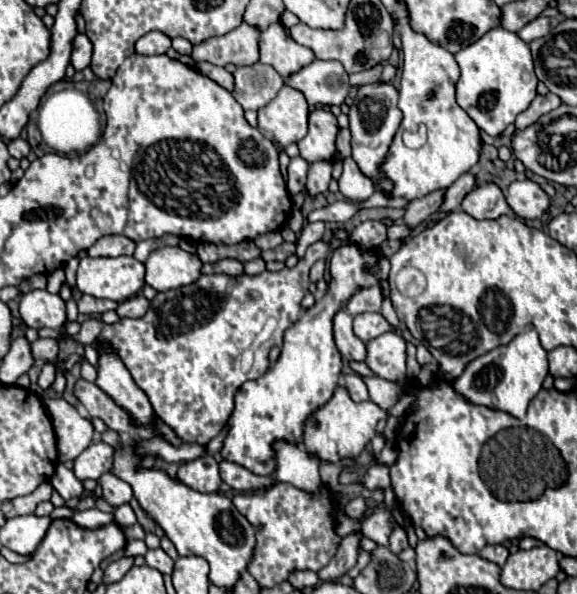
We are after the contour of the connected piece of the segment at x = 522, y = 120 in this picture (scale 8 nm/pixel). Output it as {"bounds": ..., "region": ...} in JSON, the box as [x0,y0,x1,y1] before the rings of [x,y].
{"bounds":[515,93,561,131],"region":[[[553,93],[537,95],[537,97],[533,99],[533,103],[531,103],[521,115],[517,115],[517,119],[515,119],[515,127],[521,131],[521,129],[533,125],[541,115],[549,113],[551,109],[555,109],[555,107],[559,107],[559,105],[561,105],[561,99],[559,99],[557,95],[553,95]]]}

